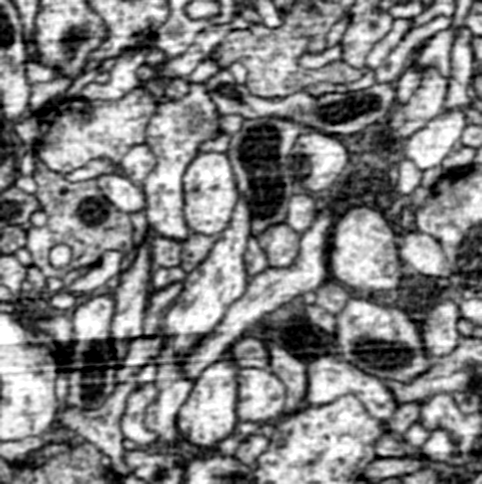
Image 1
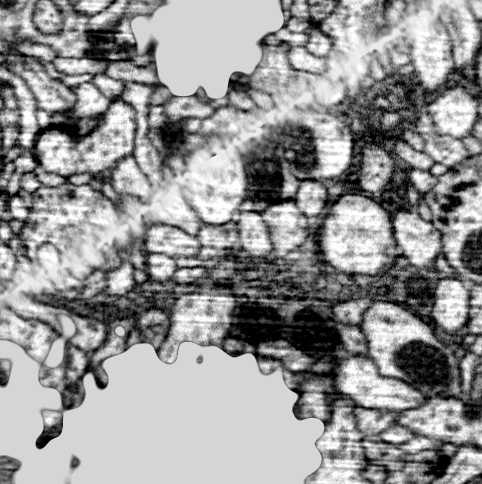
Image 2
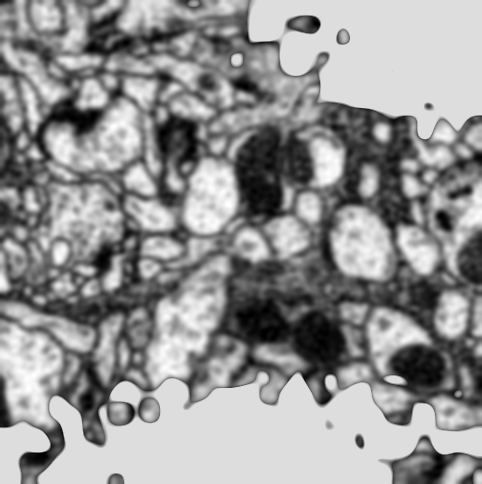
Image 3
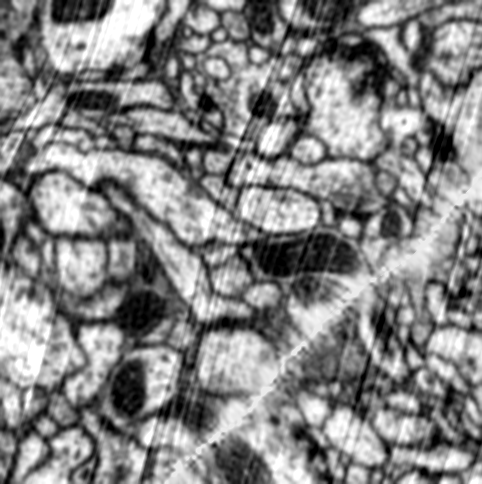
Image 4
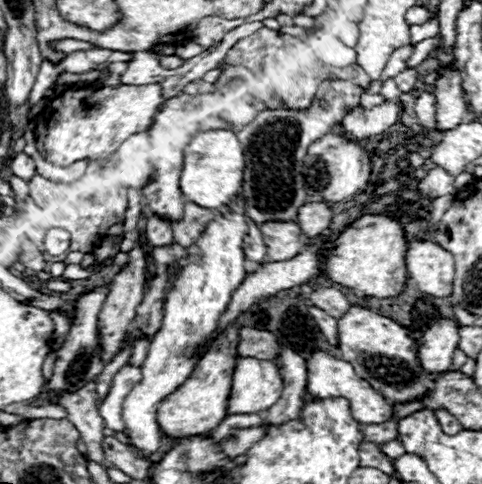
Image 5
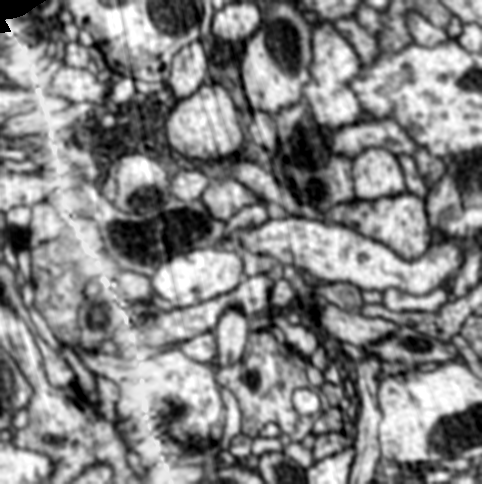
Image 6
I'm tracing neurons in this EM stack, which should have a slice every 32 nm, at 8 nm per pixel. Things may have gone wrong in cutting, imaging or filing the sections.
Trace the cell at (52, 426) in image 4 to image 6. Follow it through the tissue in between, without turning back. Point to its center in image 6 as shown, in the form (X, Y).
(370, 16)

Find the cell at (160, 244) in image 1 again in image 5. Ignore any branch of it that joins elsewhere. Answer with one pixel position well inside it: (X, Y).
(158, 231)

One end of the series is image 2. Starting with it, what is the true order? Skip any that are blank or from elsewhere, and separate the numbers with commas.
2, 3, 6, 5, 4, 1

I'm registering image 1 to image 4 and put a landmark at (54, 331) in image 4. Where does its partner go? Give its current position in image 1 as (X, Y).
(316, 423)

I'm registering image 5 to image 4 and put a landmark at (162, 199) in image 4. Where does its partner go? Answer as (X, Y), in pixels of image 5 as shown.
(209, 295)

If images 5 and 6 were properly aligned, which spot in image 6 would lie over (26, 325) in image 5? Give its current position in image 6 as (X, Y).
(400, 399)

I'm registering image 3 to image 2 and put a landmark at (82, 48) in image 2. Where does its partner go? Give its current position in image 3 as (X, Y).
(80, 42)

